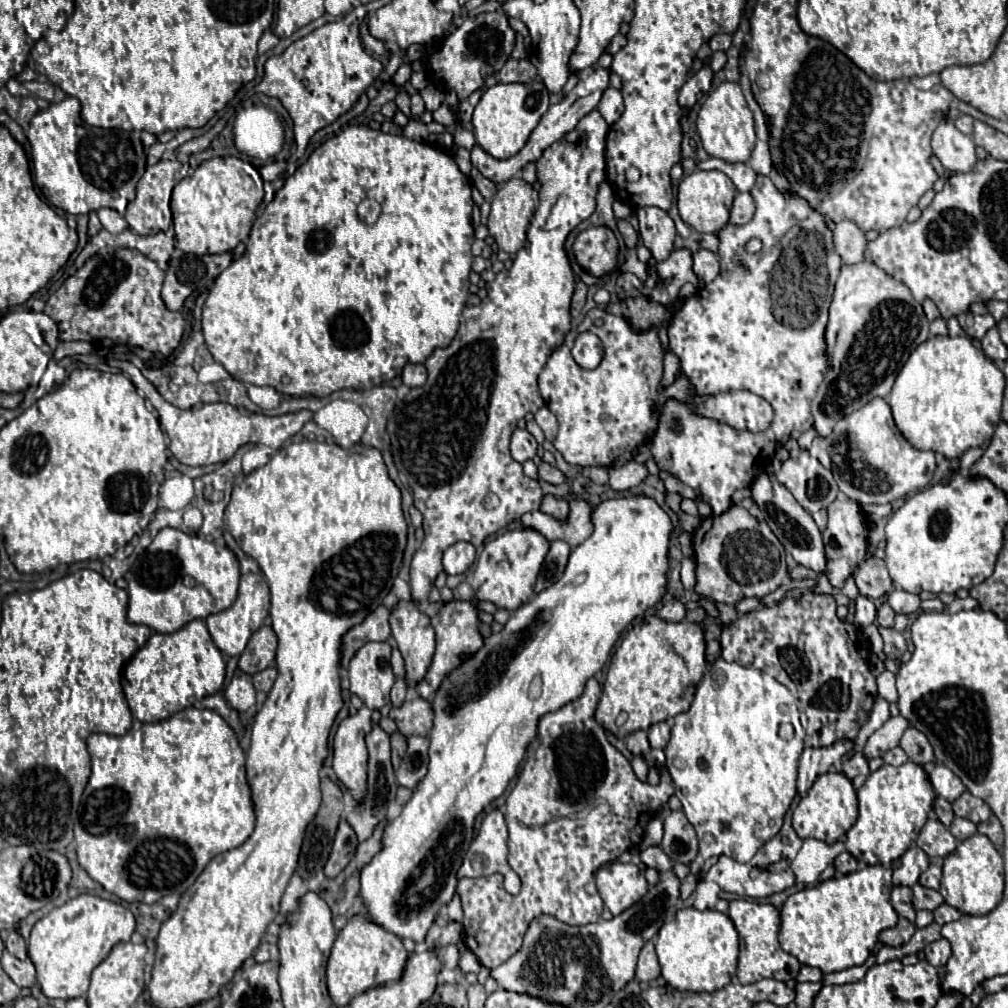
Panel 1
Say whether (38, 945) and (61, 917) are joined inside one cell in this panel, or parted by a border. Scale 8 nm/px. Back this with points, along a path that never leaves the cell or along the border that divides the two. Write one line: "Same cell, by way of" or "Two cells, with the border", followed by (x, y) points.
Same cell, by way of (43, 945)

